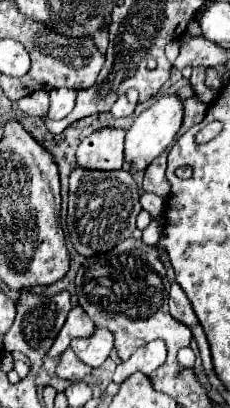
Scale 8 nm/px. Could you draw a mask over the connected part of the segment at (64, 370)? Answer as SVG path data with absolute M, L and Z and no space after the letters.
M66 349L60 357L60 363L56 367L56 375L62 377L62 379L70 379L70 381L80 381L84 379L86 375L92 373L92 367L82 363L72 349Z

